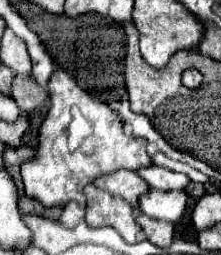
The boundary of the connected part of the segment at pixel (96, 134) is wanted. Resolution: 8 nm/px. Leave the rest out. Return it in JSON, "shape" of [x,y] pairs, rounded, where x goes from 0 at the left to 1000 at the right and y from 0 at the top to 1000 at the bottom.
{"shape":[[[258,271],[240,286],[222,318],[222,396],[222,443],[176,506],[176,600],[149,631],[95,647],[122,773],[167,780],[195,812],[294,812],[312,788],[367,796],[394,718],[548,663],[629,671],[692,647],[656,592],[665,553],[575,529],[538,451],[376,357],[303,278]]]}

